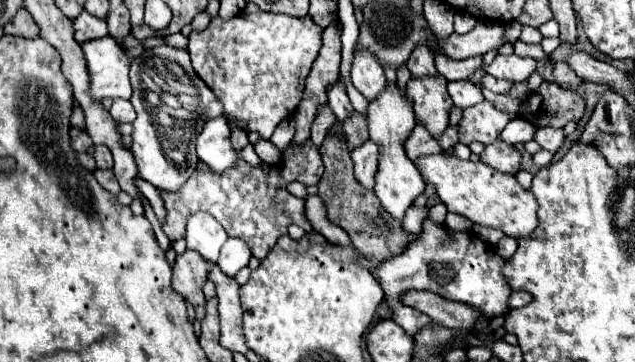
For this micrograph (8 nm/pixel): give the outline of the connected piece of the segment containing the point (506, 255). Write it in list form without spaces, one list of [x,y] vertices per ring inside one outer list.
[[[503,237],[503,241],[499,241],[499,243],[495,245],[495,251],[497,251],[505,261],[513,257],[515,249],[517,249],[517,239],[513,239],[513,237]]]

